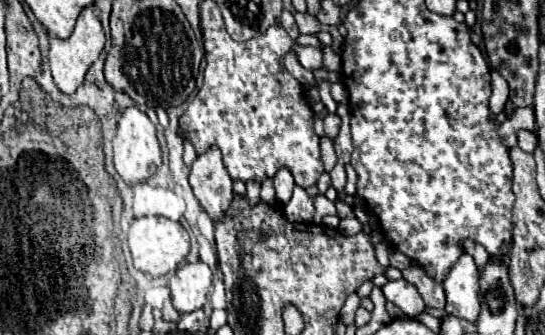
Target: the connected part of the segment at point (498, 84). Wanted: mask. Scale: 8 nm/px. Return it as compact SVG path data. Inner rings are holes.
M491 71L491 85L493 85L493 95L489 99L489 111L497 115L505 109L509 87L505 87L505 79L501 79L501 75L497 75L497 71Z

